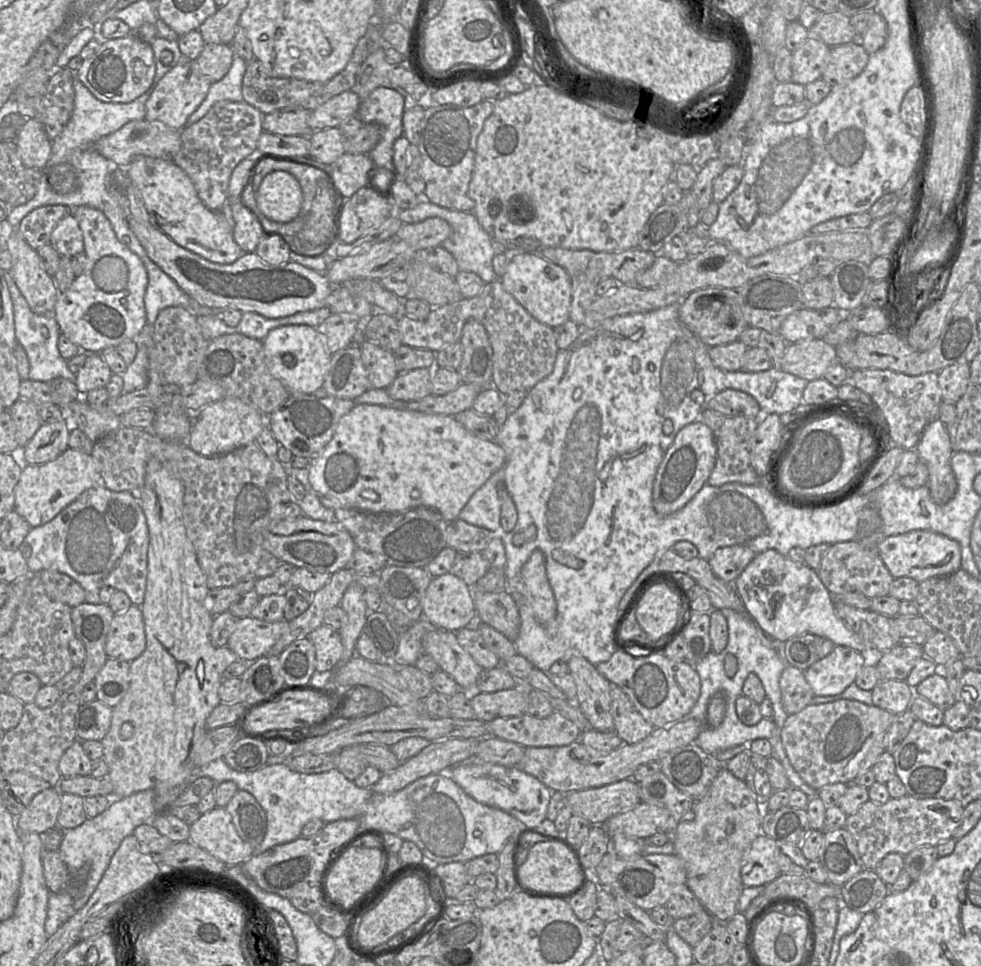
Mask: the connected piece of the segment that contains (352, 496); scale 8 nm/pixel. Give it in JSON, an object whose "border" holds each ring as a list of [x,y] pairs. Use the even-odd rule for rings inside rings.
{"border":[[[356,404],[339,421],[334,435],[324,449],[313,458],[309,458],[309,481],[318,496],[336,499],[342,507],[365,512],[381,513],[396,512],[424,506],[438,511],[448,523],[458,518],[459,513],[471,496],[499,469],[506,461],[504,449],[496,442],[479,438],[465,429],[454,416],[428,414],[415,410],[393,408],[376,404]]]}

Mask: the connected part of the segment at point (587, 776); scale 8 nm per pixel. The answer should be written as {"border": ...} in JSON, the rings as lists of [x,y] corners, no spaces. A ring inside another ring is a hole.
{"border":[[[696,719],[677,721],[663,728],[655,728],[638,743],[623,744],[611,752],[597,752],[579,740],[560,747],[526,747],[518,767],[537,778],[552,792],[566,795],[631,779],[640,765],[658,761],[670,751],[693,743],[701,730],[702,723]]]}

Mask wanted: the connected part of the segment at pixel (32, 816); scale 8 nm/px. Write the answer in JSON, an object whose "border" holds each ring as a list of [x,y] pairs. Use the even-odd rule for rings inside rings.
{"border":[[[51,786],[34,796],[16,818],[16,827],[21,833],[45,834],[57,827],[60,808],[61,793]]]}

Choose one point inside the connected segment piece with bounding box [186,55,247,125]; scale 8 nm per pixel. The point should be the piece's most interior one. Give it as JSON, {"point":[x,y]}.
{"point":[229,88]}

